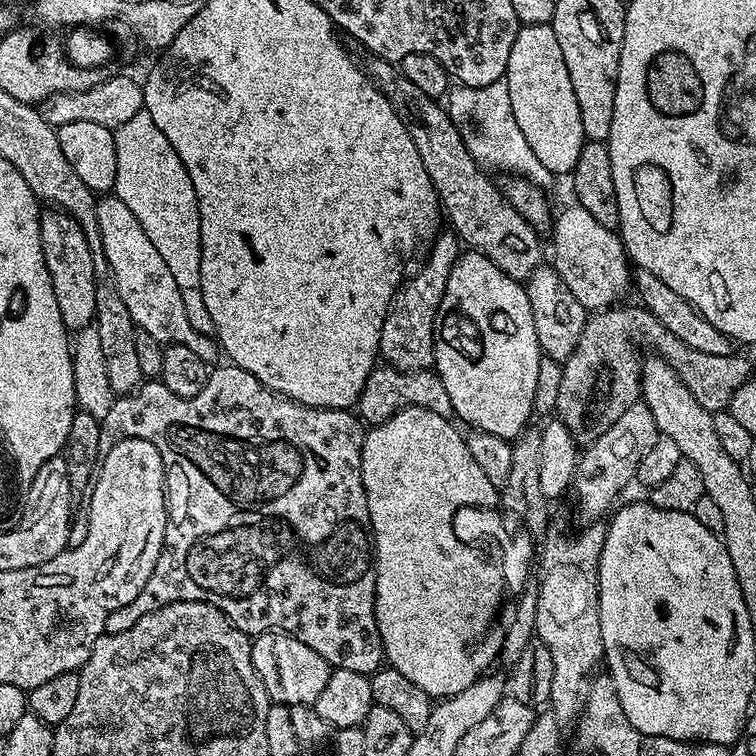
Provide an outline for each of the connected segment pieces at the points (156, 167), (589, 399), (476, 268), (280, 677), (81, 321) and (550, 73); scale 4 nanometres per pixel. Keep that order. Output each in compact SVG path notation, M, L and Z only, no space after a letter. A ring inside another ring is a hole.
M145 110L134 114L130 122L115 129L116 182L114 194L134 212L146 237L156 244L159 254L170 268L185 302L190 326L204 336L214 333L210 310L202 298L202 246L200 245L200 207L190 182L190 174L178 158L178 150L170 146L170 138L160 128L155 115Z
M622 307L593 311L585 319L584 329L570 358L563 361L562 386L558 386L555 415L563 431L568 431L565 433L577 445L594 443L610 430L610 426L614 426L614 422L618 422L618 418L622 418L622 414L626 414L630 405L637 403L642 392L640 351L643 348L657 352L655 355L676 371L677 378L705 410L713 413L727 409L734 390L750 375L746 357L739 354L719 356L696 350L670 334L670 330L666 330L666 326L662 326L647 308Z
M468 250L456 257L456 263L450 270L450 278L446 282L446 290L440 299L440 305L436 311L436 327L434 329L436 346L434 349L434 371L446 386L446 394L450 394L450 402L455 419L465 420L472 424L473 429L498 434L498 438L506 441L516 439L517 433L525 427L534 414L534 386L538 386L538 362L541 358L540 343L534 330L534 314L530 310L530 298L528 289L519 280L509 276L503 268L500 268L489 256L485 256L480 250Z
M279 630L263 632L252 640L252 661L257 674L262 678L269 701L277 704L315 705L318 694L326 690L326 682L333 669L306 642Z
M45 207L40 214L40 241L44 251L46 270L54 286L54 298L62 310L64 325L70 330L79 330L89 325L96 315L96 286L98 277L94 270L93 241L88 241L84 228L68 210L59 212Z
M551 24L521 27L514 38L514 46L510 46L506 79L514 118L534 157L538 158L540 168L567 177L578 162L578 154L582 154L586 137L578 98L574 98L574 86L570 82L570 70L566 70L562 46L558 46Z

